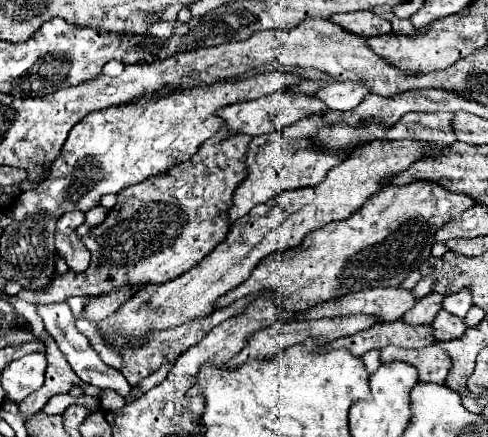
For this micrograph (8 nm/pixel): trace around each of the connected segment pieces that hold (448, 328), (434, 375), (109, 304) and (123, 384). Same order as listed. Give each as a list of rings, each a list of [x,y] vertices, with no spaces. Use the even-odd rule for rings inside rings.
[[[446,310],[438,312],[432,326],[436,330],[434,332],[436,340],[456,340],[456,338],[462,338],[466,334],[466,330],[468,330],[468,326],[466,326],[466,322],[462,318],[458,318],[458,316],[454,316],[454,314],[446,312]]]
[[[434,342],[426,348],[416,348],[416,350],[404,350],[404,348],[394,348],[386,346],[380,350],[382,362],[392,362],[392,360],[402,360],[418,368],[420,382],[444,382],[448,370],[452,368],[452,358],[446,356],[446,352]]]
[[[128,288],[122,290],[122,292],[112,292],[112,294],[106,294],[106,296],[100,296],[100,298],[92,298],[86,306],[86,318],[90,322],[100,322],[104,320],[106,316],[114,314],[134,292],[130,292]]]
[[[60,302],[60,304],[50,304],[50,306],[40,306],[38,304],[38,314],[42,316],[44,320],[44,326],[46,326],[46,332],[56,340],[60,352],[66,356],[66,360],[70,362],[72,370],[78,374],[78,378],[86,384],[94,384],[98,388],[110,388],[110,390],[116,390],[118,394],[122,396],[128,396],[130,394],[130,384],[126,382],[126,378],[122,376],[122,372],[118,372],[116,368],[104,364],[98,356],[98,352],[92,348],[90,340],[80,334],[76,330],[76,320],[74,320],[74,314],[70,312],[68,304],[66,302]]]

